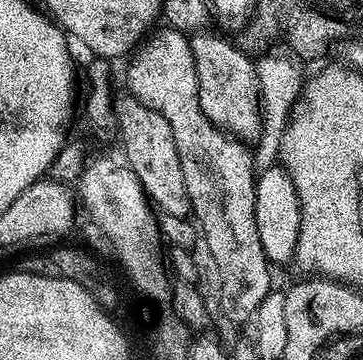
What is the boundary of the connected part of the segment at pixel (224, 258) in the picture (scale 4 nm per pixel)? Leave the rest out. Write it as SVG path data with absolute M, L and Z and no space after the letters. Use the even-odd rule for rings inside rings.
M163 26L154 29L136 49L127 70L128 93L141 100L146 107L160 112L173 130L177 156L184 173L185 190L189 194L192 215L198 224L203 244L213 260L219 282L219 304L222 316L231 324L246 324L254 317L258 306L273 288L271 264L267 261L256 224L255 158L250 147L238 137L232 137L217 128L203 114L199 102L198 78L188 35ZM241 294L238 302L233 295Z

